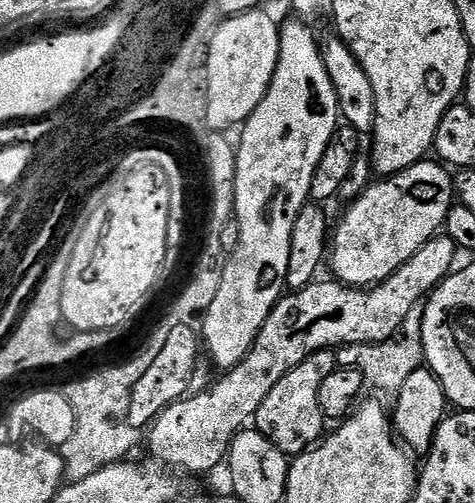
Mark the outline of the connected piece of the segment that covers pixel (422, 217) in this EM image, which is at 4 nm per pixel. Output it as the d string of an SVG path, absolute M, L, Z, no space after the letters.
M424 160L368 186L360 198L346 207L347 215L339 227L334 227L329 242L329 270L331 266L335 273L332 275L344 286L356 288L378 286L393 276L401 264L443 230L443 221L453 205L453 178L447 173L446 165Z

